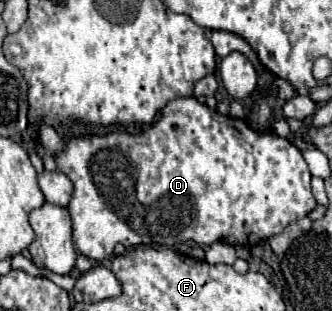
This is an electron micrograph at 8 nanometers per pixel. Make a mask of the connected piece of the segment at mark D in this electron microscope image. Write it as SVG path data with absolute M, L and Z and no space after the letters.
M176 98L174 102L168 102L168 106L162 110L162 118L154 122L152 128L142 130L138 134L130 132L110 132L106 136L90 136L90 138L74 138L66 140L68 148L56 158L58 160L58 170L64 172L68 178L72 176L74 182L74 192L70 201L70 216L72 216L72 240L76 246L78 254L84 254L86 258L94 262L104 262L106 258L112 256L114 246L120 242L124 246L140 246L140 244L162 244L162 246L176 246L180 242L194 242L198 246L208 246L212 242L224 240L232 246L244 244L244 246L254 246L260 240L266 240L274 234L280 234L290 222L306 216L314 206L314 198L310 192L310 170L306 160L302 158L300 150L290 144L286 138L278 138L272 132L256 132L254 128L248 128L244 120L228 118L218 114L216 110L208 108L206 104L200 104L196 98Z

